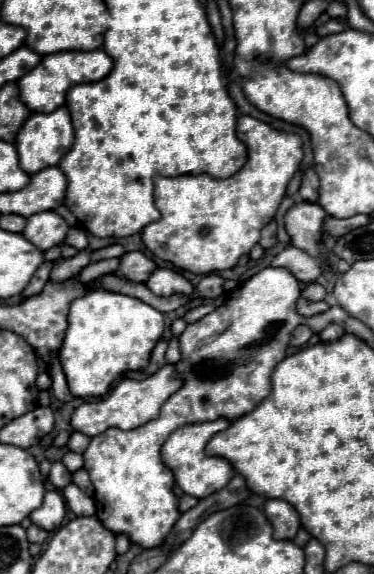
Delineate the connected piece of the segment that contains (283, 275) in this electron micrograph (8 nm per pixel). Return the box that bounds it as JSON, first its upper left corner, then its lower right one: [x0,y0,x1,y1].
[84,267,312,549]

